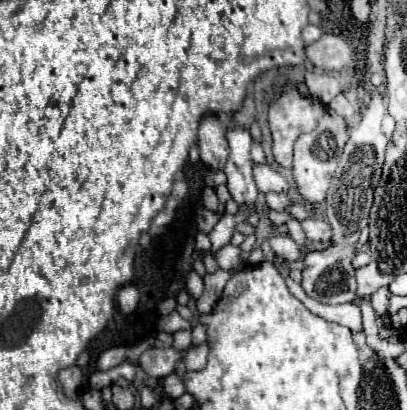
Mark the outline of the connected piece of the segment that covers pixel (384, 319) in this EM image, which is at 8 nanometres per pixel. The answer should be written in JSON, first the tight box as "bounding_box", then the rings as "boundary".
{"bounding_box":[367,287,391,329],"boundary":[[[385,287],[385,289],[379,289],[377,295],[371,295],[371,297],[367,297],[367,299],[371,299],[373,309],[377,311],[377,319],[379,319],[379,323],[381,323],[381,327],[391,329],[391,317],[389,317],[389,299],[391,299],[391,291]]]}

